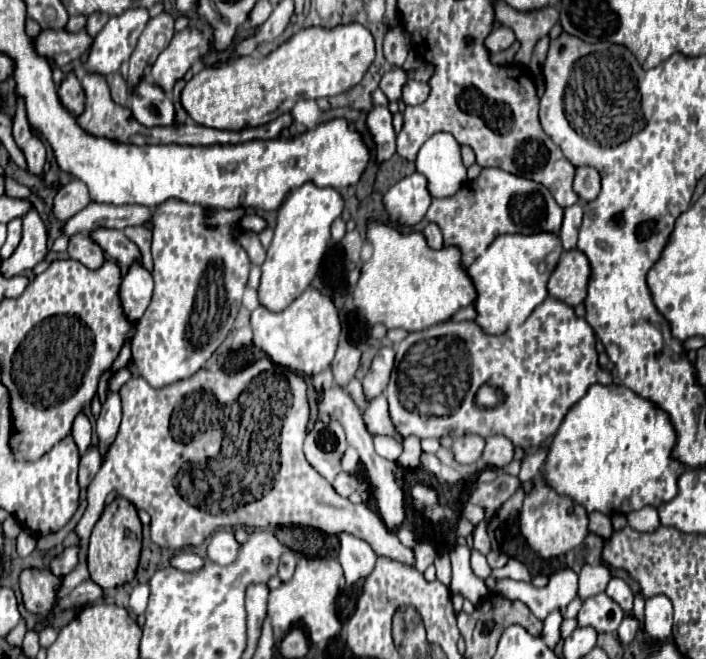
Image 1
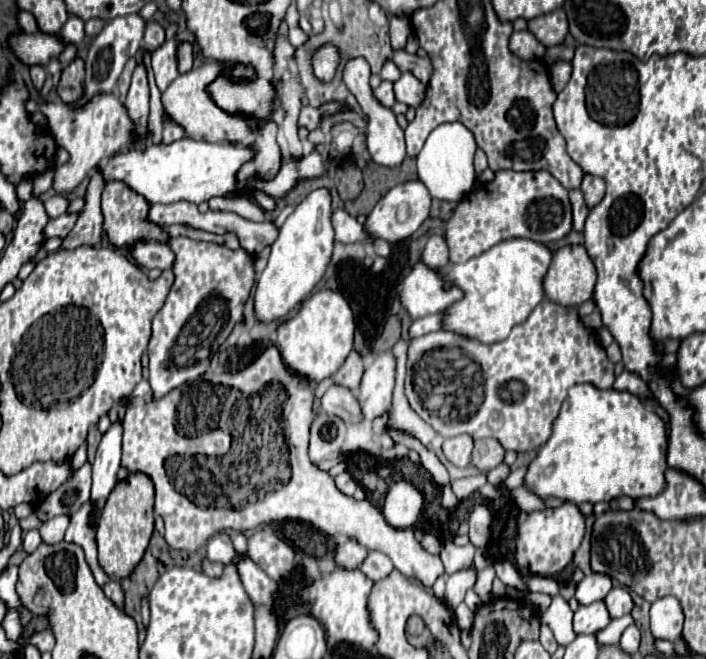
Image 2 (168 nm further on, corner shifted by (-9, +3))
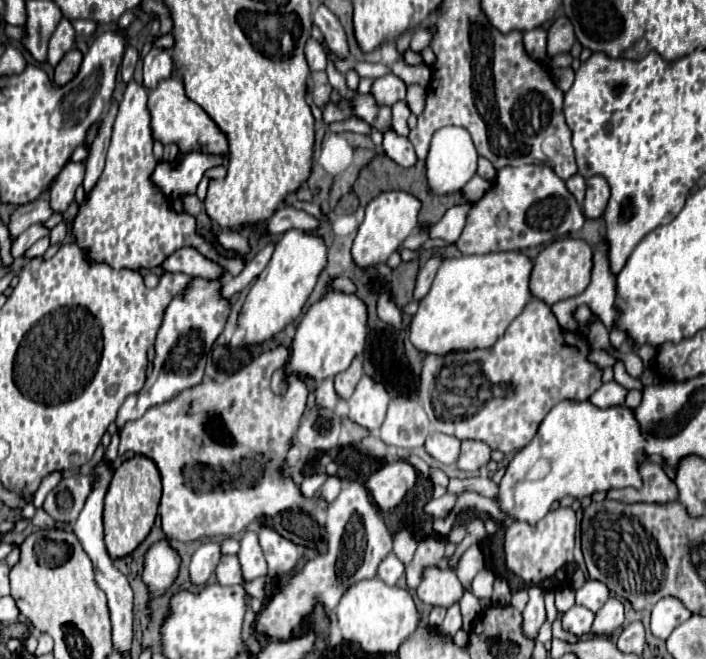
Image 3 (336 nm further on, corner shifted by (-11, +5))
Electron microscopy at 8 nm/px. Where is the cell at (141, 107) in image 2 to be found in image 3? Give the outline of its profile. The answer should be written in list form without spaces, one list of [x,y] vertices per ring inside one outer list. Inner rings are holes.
[[[136,81],[128,83],[124,99],[120,101],[104,171],[86,195],[84,203],[78,207],[70,227],[76,245],[86,253],[90,263],[106,263],[112,269],[132,271],[160,267],[174,251],[182,247],[196,247],[212,261],[224,265],[230,275],[238,275],[244,269],[244,259],[224,259],[218,255],[210,241],[196,235],[196,219],[188,213],[174,211],[172,199],[160,193],[160,189],[150,181],[158,161],[152,155],[152,131],[146,101],[146,89]]]

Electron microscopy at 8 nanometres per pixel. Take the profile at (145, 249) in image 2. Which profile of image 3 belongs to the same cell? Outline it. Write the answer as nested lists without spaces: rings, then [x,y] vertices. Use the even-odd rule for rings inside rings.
[[[194,247],[178,249],[172,257],[168,257],[168,261],[164,261],[162,267],[164,267],[164,271],[186,273],[190,277],[202,277],[202,279],[210,279],[210,281],[222,279],[226,275],[226,269],[222,265],[204,257]]]

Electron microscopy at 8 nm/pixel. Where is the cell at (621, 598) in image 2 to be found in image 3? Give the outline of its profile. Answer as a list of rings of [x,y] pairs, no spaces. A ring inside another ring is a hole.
[[[610,597],[608,603],[596,613],[596,619],[590,627],[590,635],[594,637],[612,635],[618,627],[622,627],[622,623],[624,623],[624,605],[616,597]]]

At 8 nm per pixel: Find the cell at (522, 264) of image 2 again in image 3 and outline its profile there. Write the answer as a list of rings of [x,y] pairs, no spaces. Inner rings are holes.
[[[520,251],[444,259],[428,295],[420,301],[418,311],[412,317],[412,345],[424,355],[492,347],[528,303],[530,273],[532,261]]]

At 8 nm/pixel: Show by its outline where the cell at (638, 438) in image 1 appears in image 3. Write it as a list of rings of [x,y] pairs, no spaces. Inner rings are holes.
[[[562,401],[548,411],[534,439],[508,463],[494,499],[510,519],[536,525],[536,521],[550,511],[552,503],[566,495],[582,499],[594,491],[640,487],[636,453],[642,451],[644,439],[640,425],[636,425],[636,419],[628,407],[598,409],[590,401]],[[544,461],[548,471],[534,477],[534,467]]]

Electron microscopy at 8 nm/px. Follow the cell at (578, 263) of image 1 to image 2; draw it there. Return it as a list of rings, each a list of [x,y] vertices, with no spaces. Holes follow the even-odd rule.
[[[564,245],[554,253],[550,271],[546,273],[544,291],[546,291],[546,297],[558,305],[578,307],[580,303],[592,299],[594,283],[596,283],[596,269],[594,269],[594,263],[592,263],[590,255],[586,253],[584,245]]]

